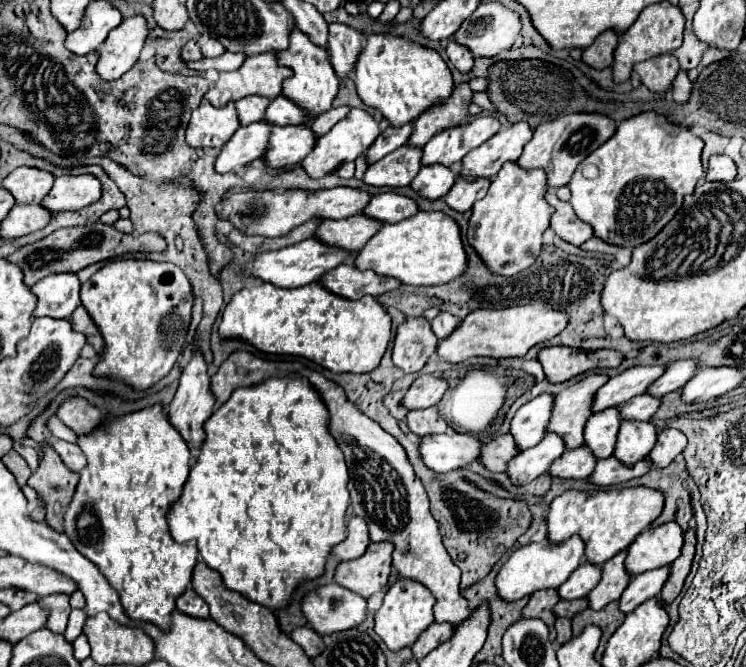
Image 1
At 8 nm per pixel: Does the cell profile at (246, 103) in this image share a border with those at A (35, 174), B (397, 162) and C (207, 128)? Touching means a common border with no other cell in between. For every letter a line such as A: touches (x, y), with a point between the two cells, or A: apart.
A: apart
B: apart
C: touches (237, 114)

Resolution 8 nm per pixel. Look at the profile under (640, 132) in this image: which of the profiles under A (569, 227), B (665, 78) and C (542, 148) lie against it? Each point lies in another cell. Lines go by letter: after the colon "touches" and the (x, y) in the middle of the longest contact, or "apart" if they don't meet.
A: touches (581, 218)
B: apart
C: touches (591, 152)

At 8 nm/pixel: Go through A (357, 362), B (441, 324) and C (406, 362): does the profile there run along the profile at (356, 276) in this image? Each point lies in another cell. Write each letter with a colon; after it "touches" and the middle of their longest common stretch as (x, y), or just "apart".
A: touches (345, 296)
B: apart
C: apart

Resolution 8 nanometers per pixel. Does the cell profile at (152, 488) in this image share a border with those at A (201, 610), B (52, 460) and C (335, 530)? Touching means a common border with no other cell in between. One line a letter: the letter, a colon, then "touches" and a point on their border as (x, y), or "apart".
A: touches (181, 594)
B: touches (69, 502)
C: touches (167, 512)

